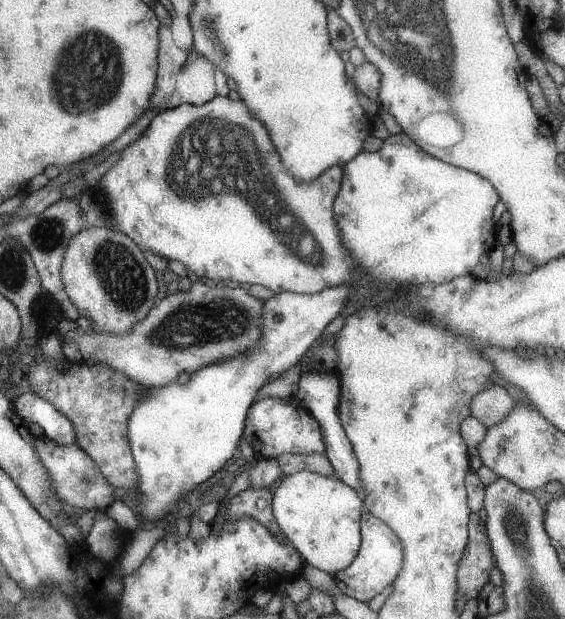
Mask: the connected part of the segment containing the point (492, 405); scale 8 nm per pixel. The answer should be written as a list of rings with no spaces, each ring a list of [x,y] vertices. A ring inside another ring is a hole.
[[[490,385],[471,399],[469,416],[478,420],[485,428],[500,423],[513,409],[515,399],[509,391],[497,385]]]

